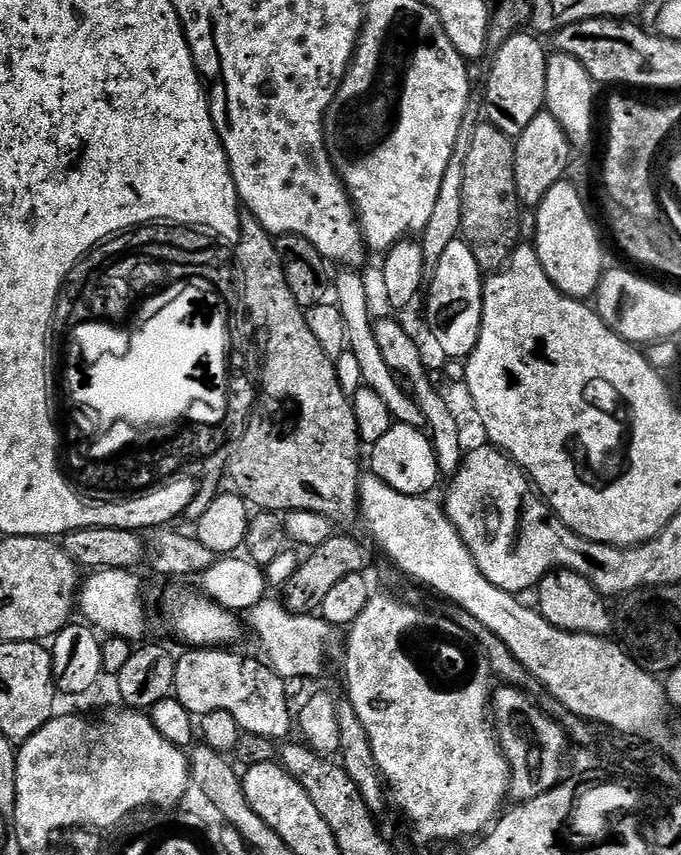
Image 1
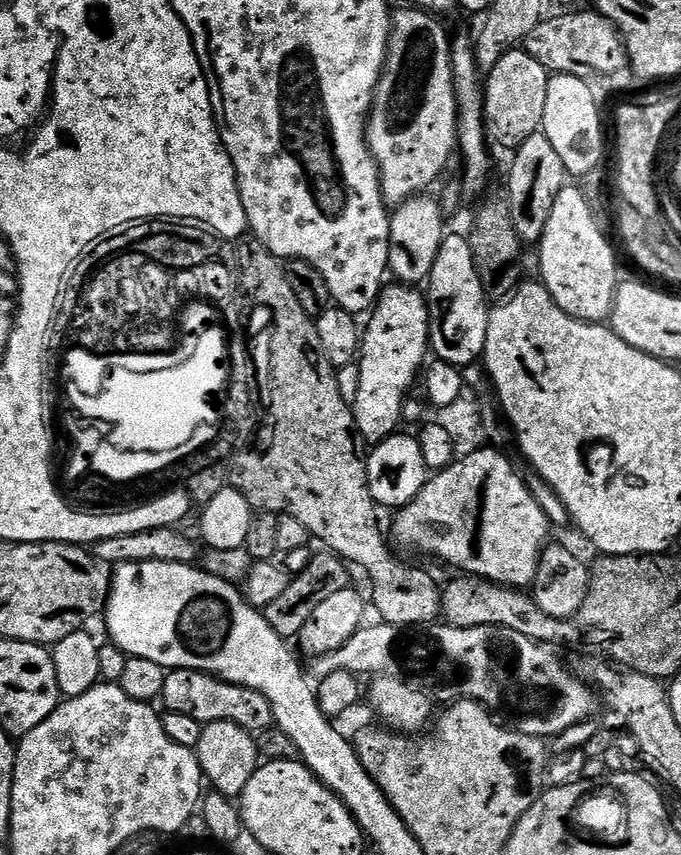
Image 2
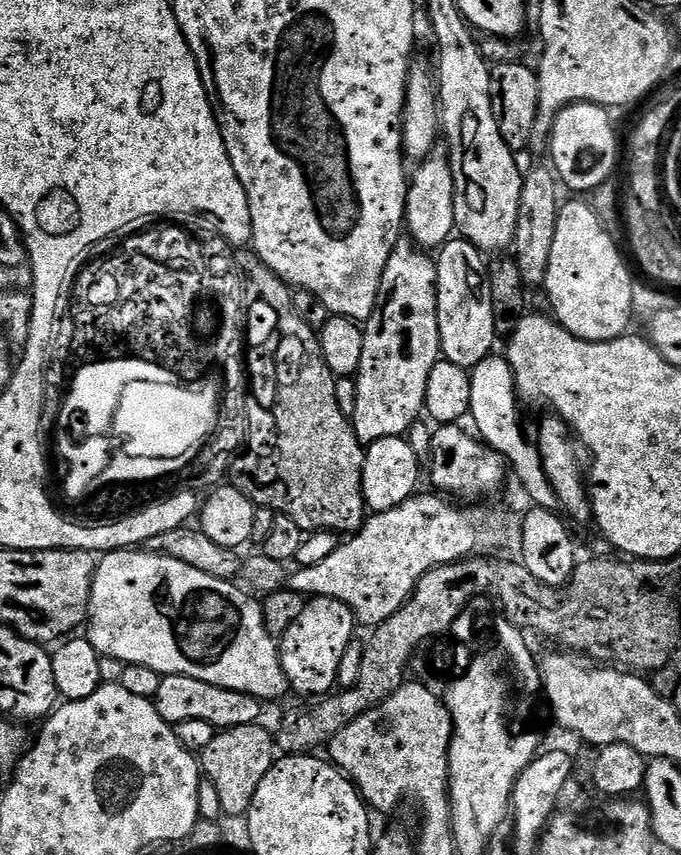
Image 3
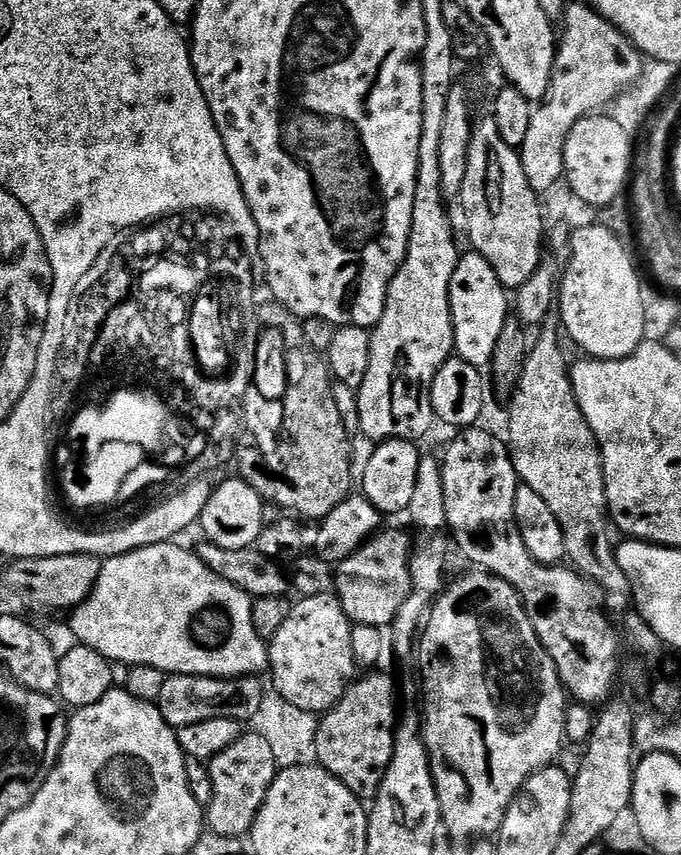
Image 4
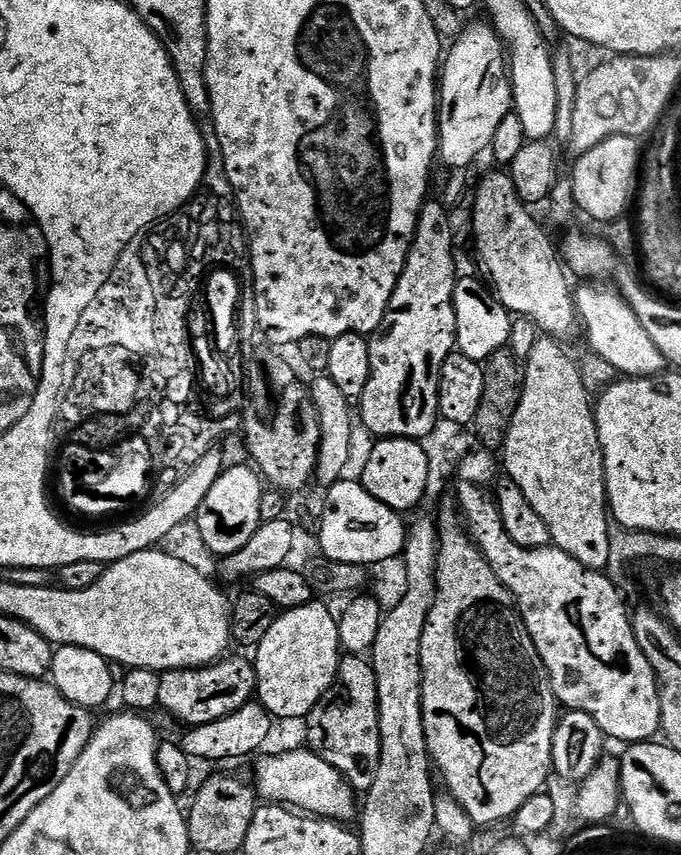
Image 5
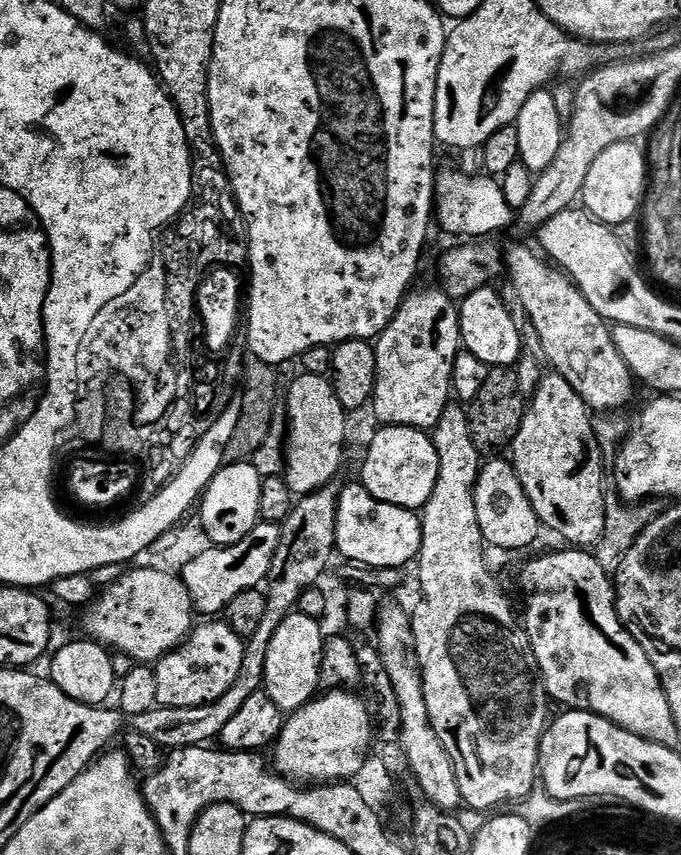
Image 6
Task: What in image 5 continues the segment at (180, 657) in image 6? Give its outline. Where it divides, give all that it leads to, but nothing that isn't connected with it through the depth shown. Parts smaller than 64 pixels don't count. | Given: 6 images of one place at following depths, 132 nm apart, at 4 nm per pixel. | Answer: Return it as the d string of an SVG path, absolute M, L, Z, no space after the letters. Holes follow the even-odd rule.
M231 656L203 668L174 668L163 673L158 686L159 707L181 720L184 726L195 726L226 718L226 714L234 714L234 710L246 706L256 696L256 669L251 659Z

